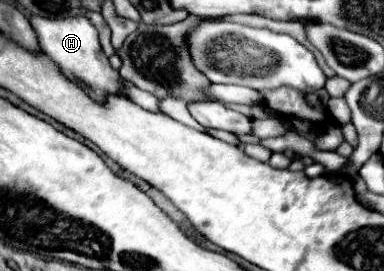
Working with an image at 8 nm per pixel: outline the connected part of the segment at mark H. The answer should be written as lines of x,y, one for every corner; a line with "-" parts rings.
30,17
30,23
38,35
40,49
58,65
58,69
72,77
94,101
104,103
108,95
122,95
124,93
124,79
120,73
110,65
108,57
100,49
98,33
94,25
86,17
66,17
66,19
46,19
46,17

